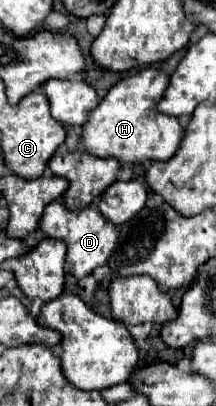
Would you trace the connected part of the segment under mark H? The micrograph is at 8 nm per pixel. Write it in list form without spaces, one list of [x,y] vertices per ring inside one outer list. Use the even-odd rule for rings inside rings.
[[[146,67],[122,81],[118,81],[108,95],[98,103],[96,111],[88,115],[80,133],[80,143],[86,153],[96,157],[114,157],[120,167],[144,163],[144,161],[166,161],[180,147],[184,129],[176,117],[154,111],[154,105],[168,87],[168,75],[156,67]]]

